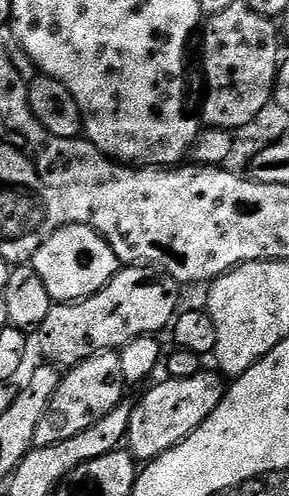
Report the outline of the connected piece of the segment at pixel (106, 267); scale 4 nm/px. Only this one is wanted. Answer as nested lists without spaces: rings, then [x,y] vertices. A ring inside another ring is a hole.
[[[64,226],[56,230],[31,259],[35,272],[39,272],[39,280],[43,280],[47,292],[53,297],[54,303],[79,302],[99,292],[116,276],[119,263],[115,252],[91,228],[86,226]]]

